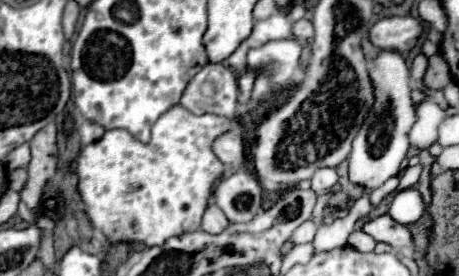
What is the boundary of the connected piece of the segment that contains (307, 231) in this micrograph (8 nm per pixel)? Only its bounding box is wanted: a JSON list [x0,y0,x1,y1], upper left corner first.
[291,220,317,244]

